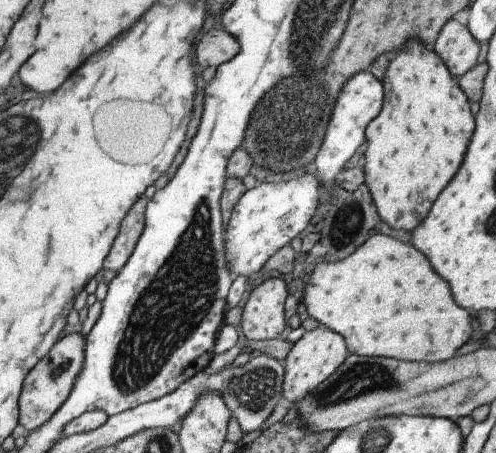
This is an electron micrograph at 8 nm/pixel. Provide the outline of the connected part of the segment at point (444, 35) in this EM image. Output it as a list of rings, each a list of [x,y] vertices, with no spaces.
[[[451,19],[440,30],[433,50],[440,55],[453,77],[458,79],[478,63],[480,43],[472,37],[467,25]]]

